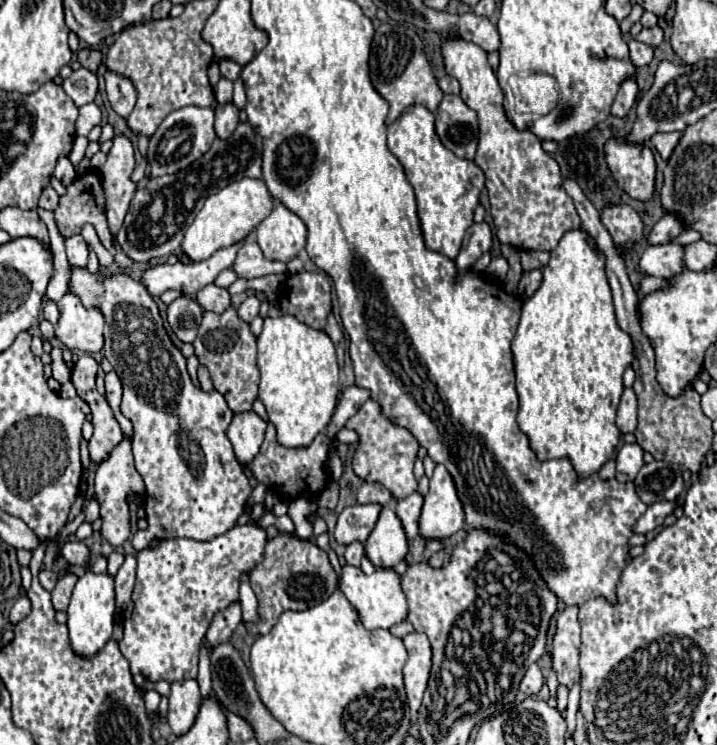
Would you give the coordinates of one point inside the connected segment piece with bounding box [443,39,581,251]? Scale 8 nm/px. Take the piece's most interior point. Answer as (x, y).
(529, 208)

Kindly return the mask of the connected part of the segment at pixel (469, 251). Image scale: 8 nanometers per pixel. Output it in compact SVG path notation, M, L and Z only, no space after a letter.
M473 223L473 227L463 237L463 247L455 259L459 275L475 265L475 261L491 249L491 229L487 223Z

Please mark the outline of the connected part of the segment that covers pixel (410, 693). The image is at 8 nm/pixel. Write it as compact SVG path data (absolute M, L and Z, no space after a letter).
M417 631L405 635L403 643L409 651L409 661L403 667L407 701L411 707L411 715L417 717L423 693L427 689L429 673L431 673L431 645L429 645L427 635L417 633Z

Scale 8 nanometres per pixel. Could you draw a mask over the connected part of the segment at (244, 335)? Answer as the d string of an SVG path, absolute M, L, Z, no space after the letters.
M229 307L221 315L205 313L203 321L199 325L199 335L193 341L193 349L195 349L195 357L199 359L199 365L209 369L215 391L219 391L225 397L225 401L233 413L253 411L253 401L257 399L259 369L257 369L255 339L257 337L253 335L251 325L245 323L237 315L235 307Z

